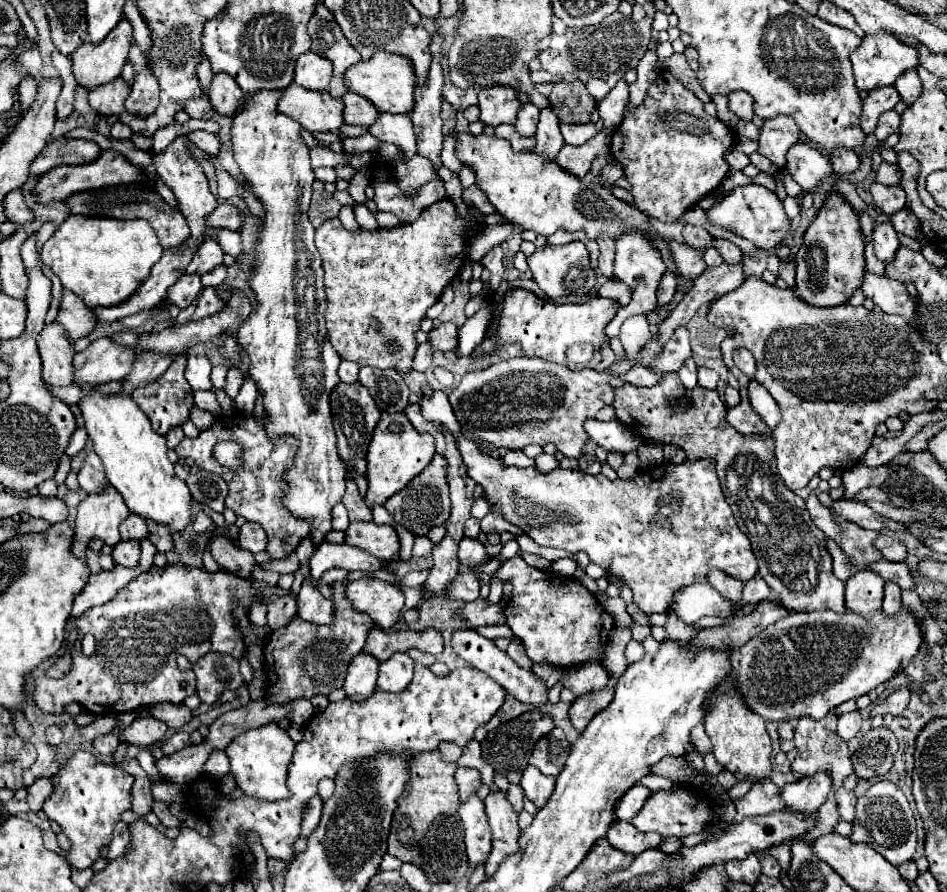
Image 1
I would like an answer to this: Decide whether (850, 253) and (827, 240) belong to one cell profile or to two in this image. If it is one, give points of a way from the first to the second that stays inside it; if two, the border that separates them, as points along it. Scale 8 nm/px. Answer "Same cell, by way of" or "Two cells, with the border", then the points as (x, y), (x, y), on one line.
Same cell, by way of (839, 246)

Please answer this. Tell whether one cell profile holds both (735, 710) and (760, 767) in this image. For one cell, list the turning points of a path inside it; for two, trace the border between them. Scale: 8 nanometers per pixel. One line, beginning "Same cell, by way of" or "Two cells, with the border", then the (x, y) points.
Same cell, by way of (761, 764)

